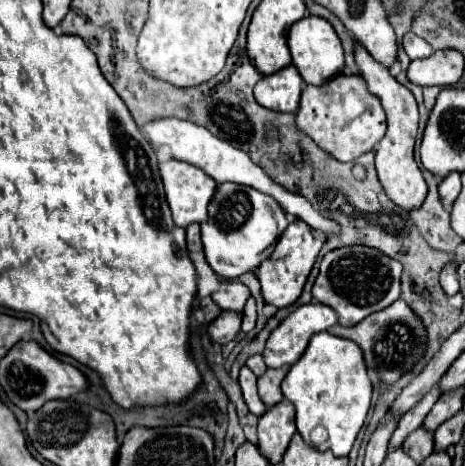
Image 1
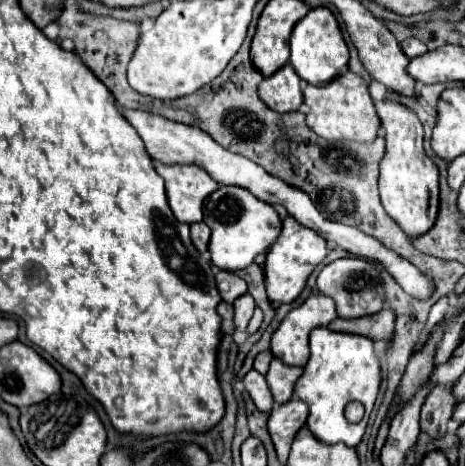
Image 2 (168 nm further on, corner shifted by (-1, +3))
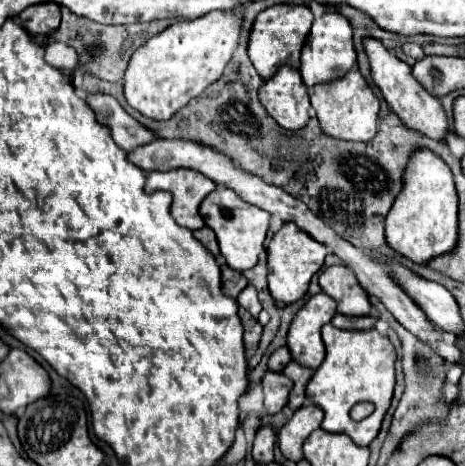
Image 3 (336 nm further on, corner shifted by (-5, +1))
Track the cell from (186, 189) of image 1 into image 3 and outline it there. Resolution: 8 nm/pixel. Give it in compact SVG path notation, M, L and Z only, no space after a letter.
M170 169L170 171L148 173L144 187L146 193L170 191L172 193L170 213L174 221L180 227L192 231L204 227L204 219L200 217L198 207L202 199L214 189L216 189L214 181L210 181L208 177L204 177L194 169Z

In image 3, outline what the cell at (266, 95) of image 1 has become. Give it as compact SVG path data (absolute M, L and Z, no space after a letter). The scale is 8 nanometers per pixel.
M294 67L278 69L278 73L260 87L258 99L270 117L284 129L298 131L310 119L308 87L304 85L300 71Z

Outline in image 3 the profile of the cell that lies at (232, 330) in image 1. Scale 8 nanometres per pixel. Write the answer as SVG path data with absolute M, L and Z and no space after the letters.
M246 285L246 289L238 295L238 303L244 307L244 309L248 309L254 317L258 317L258 313L260 313L260 301L258 301L258 297L256 297L256 289L254 289L254 285Z

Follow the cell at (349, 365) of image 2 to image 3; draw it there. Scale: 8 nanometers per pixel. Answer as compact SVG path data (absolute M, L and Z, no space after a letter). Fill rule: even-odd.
M326 323L322 327L322 339L326 345L326 359L312 375L306 389L306 399L324 409L326 413L322 421L324 431L346 433L356 445L362 447L370 445L370 441L378 435L382 419L392 403L394 385L396 385L396 369L394 369L396 349L392 341L380 335L376 329L342 331L336 329L332 323ZM360 401L370 401L376 405L376 409L368 419L356 423L350 419L350 409Z

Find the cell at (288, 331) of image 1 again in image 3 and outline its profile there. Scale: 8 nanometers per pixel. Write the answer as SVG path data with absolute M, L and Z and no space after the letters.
M318 293L306 301L296 313L288 331L288 349L292 359L300 365L318 369L324 361L324 341L320 337L322 325L336 315L336 303L326 293Z

